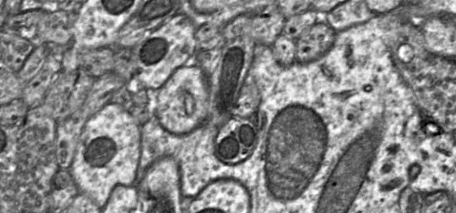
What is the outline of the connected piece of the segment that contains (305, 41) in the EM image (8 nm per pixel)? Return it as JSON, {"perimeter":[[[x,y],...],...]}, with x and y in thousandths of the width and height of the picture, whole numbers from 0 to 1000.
{"perimeter":[[[704,85],[649,188],[649,286],[669,300],[706,268],[730,216],[737,160]]]}

